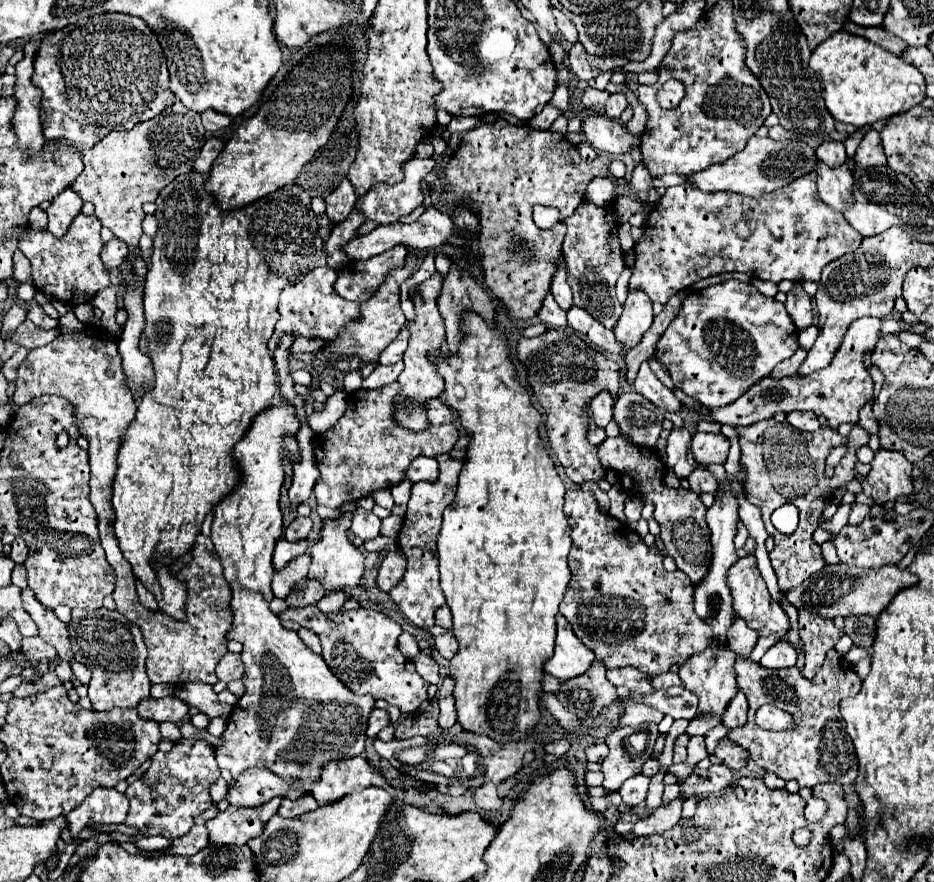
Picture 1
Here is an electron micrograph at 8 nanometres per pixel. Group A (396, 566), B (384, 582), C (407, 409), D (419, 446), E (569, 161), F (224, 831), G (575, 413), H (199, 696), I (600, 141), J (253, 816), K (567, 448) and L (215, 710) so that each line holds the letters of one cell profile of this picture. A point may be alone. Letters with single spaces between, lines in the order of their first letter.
A B
C
D
E
F J
G K
H L
I

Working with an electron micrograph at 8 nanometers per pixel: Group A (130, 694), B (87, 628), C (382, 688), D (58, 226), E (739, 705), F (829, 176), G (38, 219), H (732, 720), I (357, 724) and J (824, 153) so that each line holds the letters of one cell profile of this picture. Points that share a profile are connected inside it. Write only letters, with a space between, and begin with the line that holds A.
A B
C
D
E H
F
G
I
J

